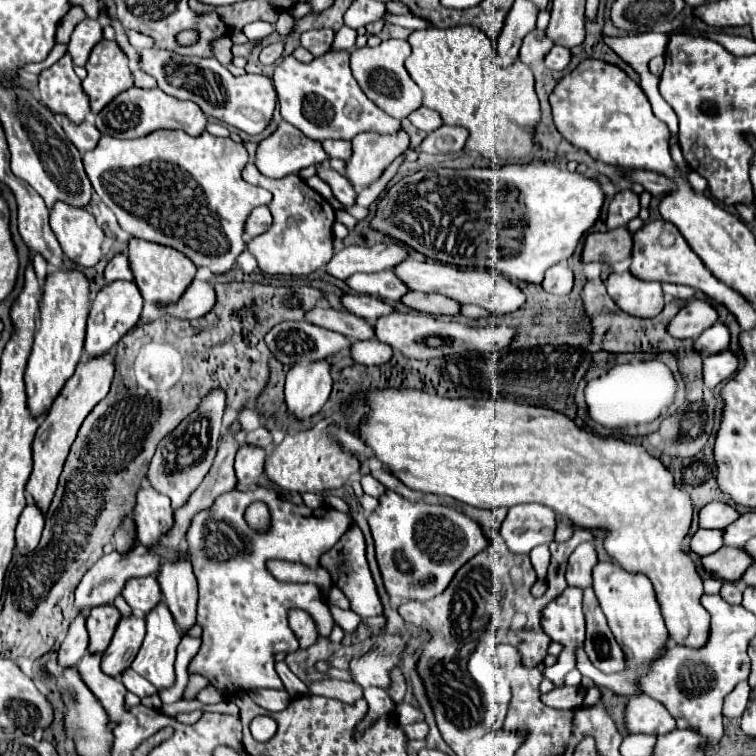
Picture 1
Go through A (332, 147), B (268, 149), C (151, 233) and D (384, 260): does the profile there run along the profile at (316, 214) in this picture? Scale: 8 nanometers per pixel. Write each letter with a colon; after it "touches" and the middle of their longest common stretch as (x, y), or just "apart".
A: apart
B: touches (270, 176)
C: touches (254, 184)
D: touches (330, 258)

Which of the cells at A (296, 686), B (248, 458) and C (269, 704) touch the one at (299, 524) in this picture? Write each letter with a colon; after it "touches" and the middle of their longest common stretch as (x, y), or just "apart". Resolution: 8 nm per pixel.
A: touches (278, 674)
B: touches (247, 490)
C: touches (264, 687)

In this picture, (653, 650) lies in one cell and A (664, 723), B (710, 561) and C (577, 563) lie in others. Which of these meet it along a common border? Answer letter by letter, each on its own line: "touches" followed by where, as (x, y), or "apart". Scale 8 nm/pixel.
A: touches (634, 696)
B: apart
C: touches (591, 574)

